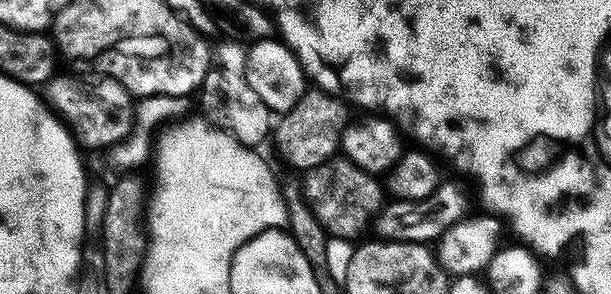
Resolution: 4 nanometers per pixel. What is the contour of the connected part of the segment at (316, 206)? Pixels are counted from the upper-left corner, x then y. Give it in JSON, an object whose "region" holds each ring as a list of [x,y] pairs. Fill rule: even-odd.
{"region":[[[336,155],[331,160],[306,170],[304,177],[307,178],[303,181],[301,196],[332,237],[362,238],[362,233],[372,228],[385,205],[385,189],[380,178],[376,174],[365,172],[342,155]]]}

